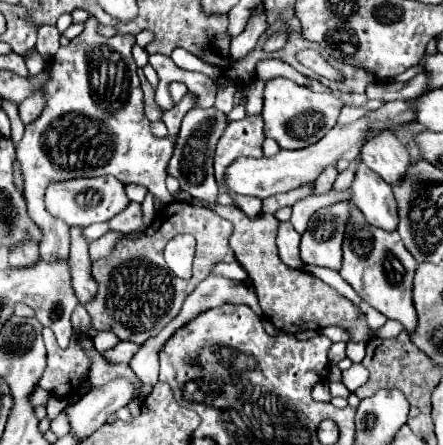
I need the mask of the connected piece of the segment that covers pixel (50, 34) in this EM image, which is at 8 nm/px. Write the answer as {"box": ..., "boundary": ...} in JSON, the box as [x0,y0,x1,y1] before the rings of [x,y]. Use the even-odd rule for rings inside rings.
{"box":[36,25,60,63],"boundary":[[[50,25],[40,27],[40,31],[38,31],[36,49],[38,49],[38,53],[42,55],[42,59],[44,59],[46,63],[48,63],[48,61],[50,61],[50,59],[56,55],[56,51],[60,49],[58,37],[60,37],[58,29],[56,29],[56,27],[50,27]]]}

